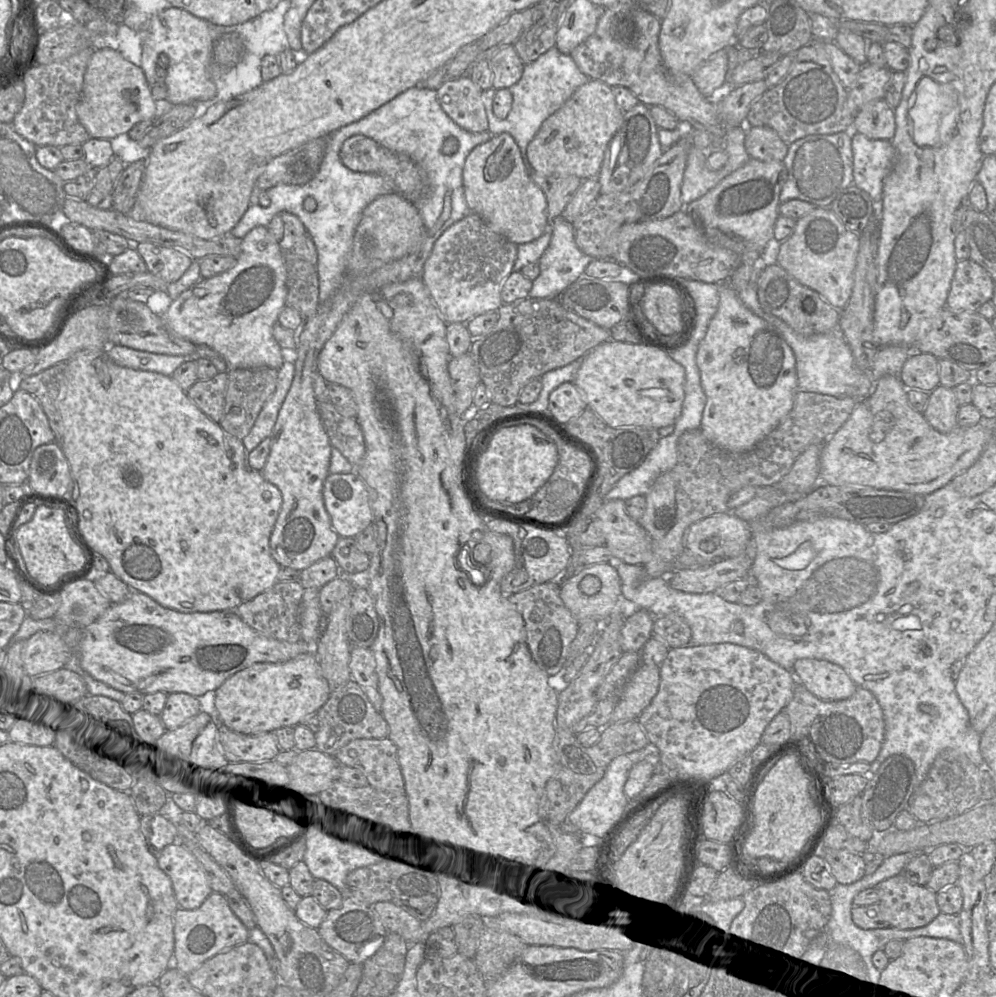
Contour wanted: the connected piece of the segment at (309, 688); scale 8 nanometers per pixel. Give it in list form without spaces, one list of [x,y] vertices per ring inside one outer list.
[[[311,649],[285,662],[255,663],[233,674],[215,691],[215,707],[220,724],[254,735],[297,726],[307,715],[318,713],[330,695],[331,688]]]

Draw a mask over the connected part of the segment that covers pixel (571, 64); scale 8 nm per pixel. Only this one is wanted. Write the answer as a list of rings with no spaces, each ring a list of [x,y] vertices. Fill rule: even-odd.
[[[556,47],[550,48],[538,59],[526,64],[520,80],[508,88],[513,95],[513,104],[507,118],[499,119],[493,112],[493,100],[497,89],[491,87],[482,91],[482,101],[489,124],[488,131],[492,136],[502,133],[510,134],[521,151],[524,165],[528,163],[531,166],[527,156],[527,147],[542,123],[560,109],[573,93],[589,80],[590,78],[581,72],[570,54],[564,54]]]

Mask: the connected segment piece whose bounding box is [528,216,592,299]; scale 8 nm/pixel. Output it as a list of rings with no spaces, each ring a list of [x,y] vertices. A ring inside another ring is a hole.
[[[562,216],[556,217],[550,222],[549,231],[551,241],[538,261],[540,267],[539,276],[532,281],[532,288],[529,291],[530,298],[557,299],[562,292],[578,278],[584,276],[584,270],[592,258],[583,253],[575,242],[574,228]]]

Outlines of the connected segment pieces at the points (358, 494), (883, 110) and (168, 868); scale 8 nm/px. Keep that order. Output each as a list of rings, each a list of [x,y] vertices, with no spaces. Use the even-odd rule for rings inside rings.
[[[356,471],[329,473],[323,483],[322,496],[332,528],[340,537],[355,537],[371,526],[368,492]]]
[[[884,98],[872,101],[856,113],[853,127],[871,140],[891,141],[895,134],[894,108]]]
[[[179,841],[167,845],[158,853],[157,861],[172,882],[180,908],[198,909],[213,892],[200,863]]]

